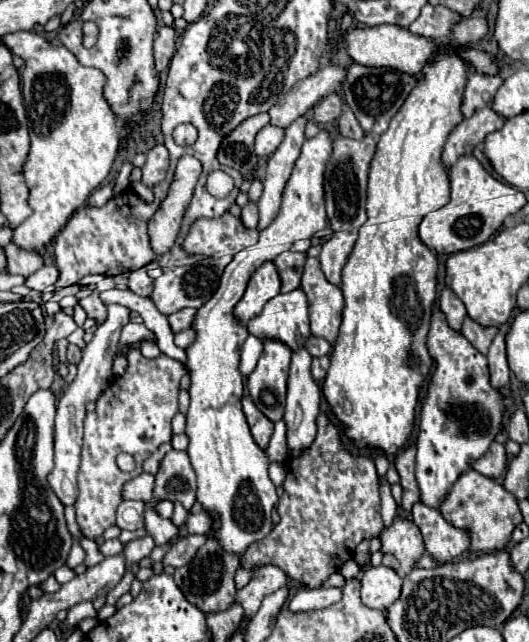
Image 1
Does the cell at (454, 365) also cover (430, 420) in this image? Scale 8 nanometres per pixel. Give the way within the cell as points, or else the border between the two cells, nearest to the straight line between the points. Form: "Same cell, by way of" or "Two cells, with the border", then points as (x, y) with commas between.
Same cell, by way of (437, 390)

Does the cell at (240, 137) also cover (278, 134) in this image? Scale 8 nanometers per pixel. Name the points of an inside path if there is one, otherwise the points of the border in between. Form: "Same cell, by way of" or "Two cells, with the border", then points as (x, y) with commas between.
Two cells, with the border (260, 159), (257, 156), (257, 153), (255, 152), (255, 138), (257, 137), (257, 134), (261, 131), (261, 128), (270, 125)

